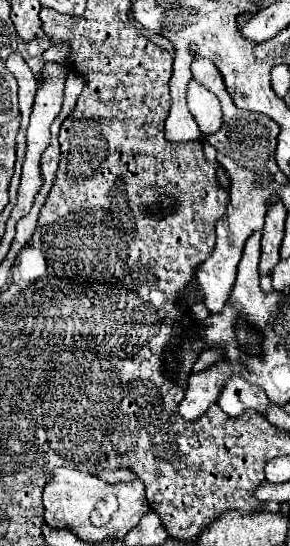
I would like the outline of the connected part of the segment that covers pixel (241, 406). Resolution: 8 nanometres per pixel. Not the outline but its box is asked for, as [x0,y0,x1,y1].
[218,377,270,417]

